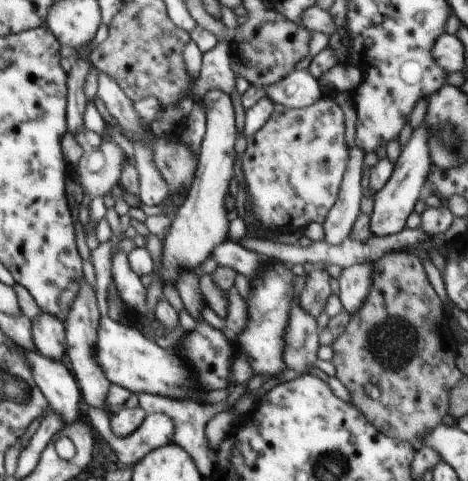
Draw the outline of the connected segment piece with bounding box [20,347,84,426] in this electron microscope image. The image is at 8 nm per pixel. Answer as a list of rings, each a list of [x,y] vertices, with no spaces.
[[[20,348],[23,358],[33,372],[33,380],[50,402],[66,425],[77,422],[80,418],[79,399],[81,395],[80,383],[76,375],[63,361],[54,361],[44,357],[37,351]]]

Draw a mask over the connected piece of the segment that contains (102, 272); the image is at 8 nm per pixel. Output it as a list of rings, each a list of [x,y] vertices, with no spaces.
[[[111,241],[102,242],[92,251],[92,265],[96,271],[97,306],[101,315],[108,315],[107,291],[111,282],[111,269],[113,260],[113,244]]]

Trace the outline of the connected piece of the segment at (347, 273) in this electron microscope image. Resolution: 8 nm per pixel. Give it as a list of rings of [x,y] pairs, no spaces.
[[[359,263],[344,269],[338,279],[340,285],[338,296],[343,310],[351,316],[358,313],[371,294],[372,282],[372,263]]]

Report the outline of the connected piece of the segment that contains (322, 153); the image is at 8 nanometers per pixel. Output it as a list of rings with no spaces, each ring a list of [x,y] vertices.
[[[323,96],[320,101],[313,103],[309,108],[292,109],[280,104],[274,104],[273,112],[270,119],[264,124],[264,127],[256,132],[253,141],[248,141],[246,151],[242,155],[243,172],[245,175],[246,189],[248,193],[248,201],[253,204],[253,215],[259,220],[258,224],[270,232],[286,232],[288,230],[296,230],[296,228],[304,229],[311,223],[325,222],[330,210],[334,207],[339,196],[339,189],[349,160],[349,147],[345,140],[345,117],[340,106],[331,97]]]

